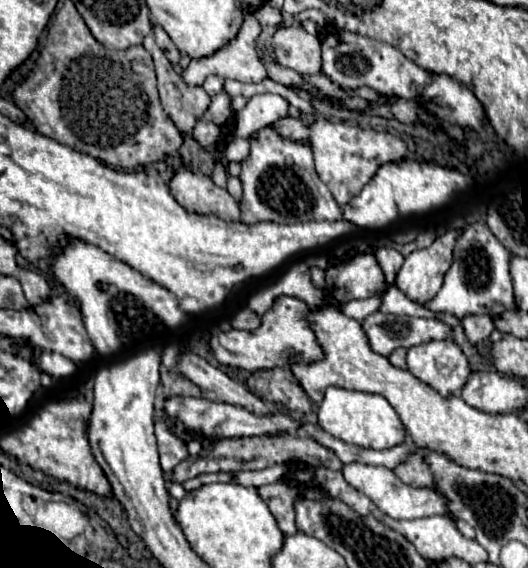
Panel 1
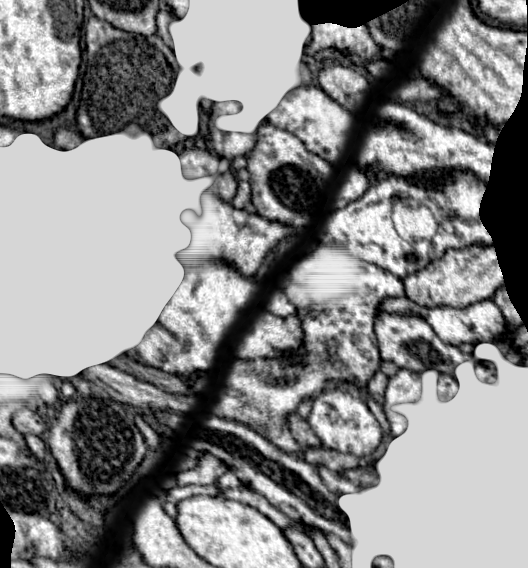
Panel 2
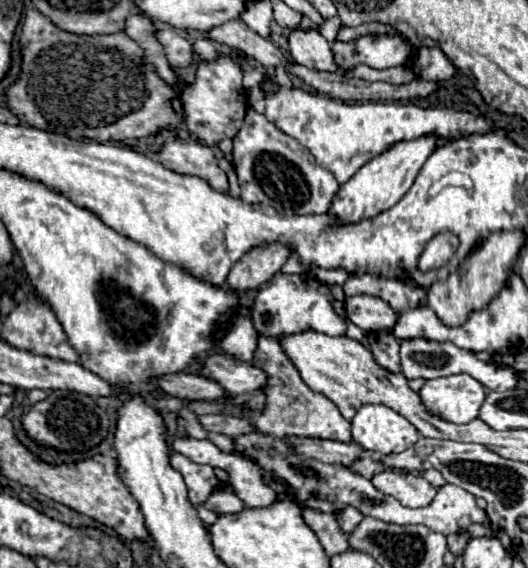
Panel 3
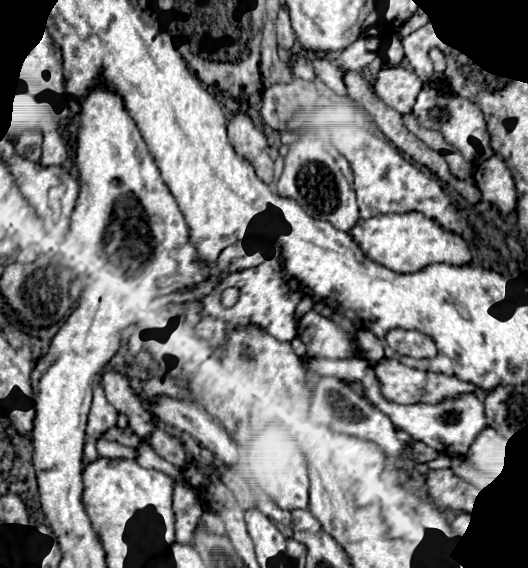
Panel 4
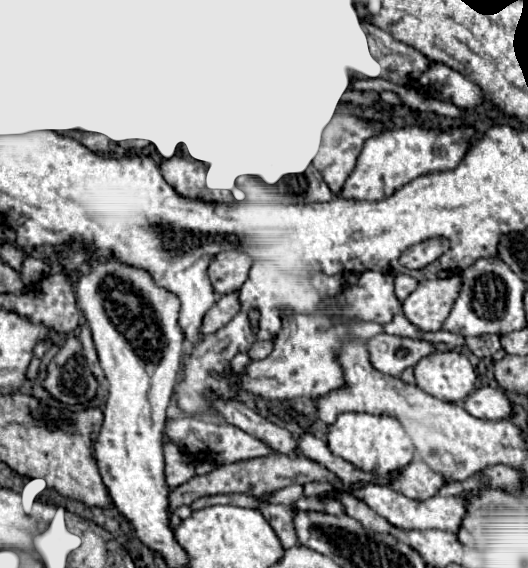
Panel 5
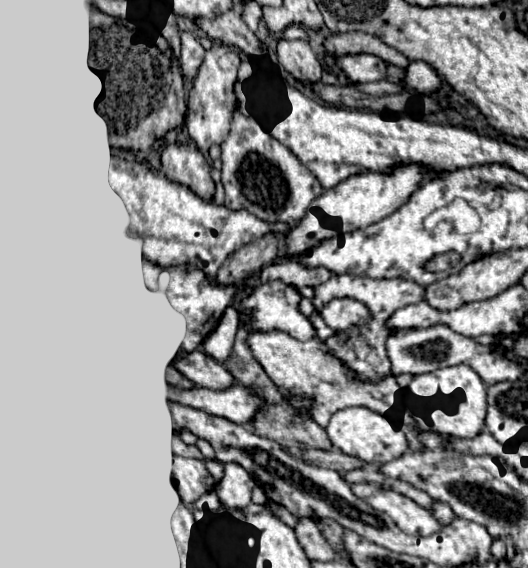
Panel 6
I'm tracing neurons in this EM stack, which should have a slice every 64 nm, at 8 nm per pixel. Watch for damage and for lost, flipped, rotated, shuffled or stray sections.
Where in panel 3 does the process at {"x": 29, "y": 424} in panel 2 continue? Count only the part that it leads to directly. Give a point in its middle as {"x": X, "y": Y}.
{"x": 88, "y": 485}

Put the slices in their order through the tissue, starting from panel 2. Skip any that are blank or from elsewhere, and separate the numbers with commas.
2, 6, 3, 4, 1, 5

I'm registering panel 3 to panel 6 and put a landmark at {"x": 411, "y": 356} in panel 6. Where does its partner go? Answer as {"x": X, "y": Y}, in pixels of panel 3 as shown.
{"x": 424, "y": 364}

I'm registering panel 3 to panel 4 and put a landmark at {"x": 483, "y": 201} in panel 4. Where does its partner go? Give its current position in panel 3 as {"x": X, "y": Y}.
{"x": 435, "y": 88}

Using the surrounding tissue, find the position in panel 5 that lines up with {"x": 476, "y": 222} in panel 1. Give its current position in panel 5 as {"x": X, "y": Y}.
{"x": 494, "y": 261}

